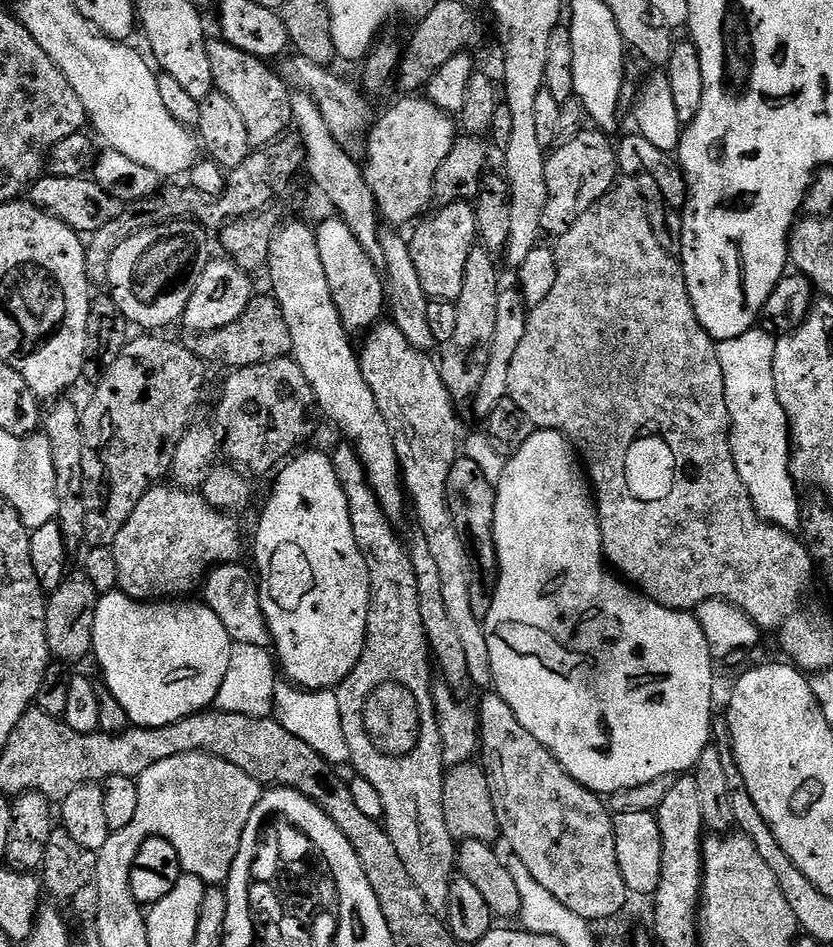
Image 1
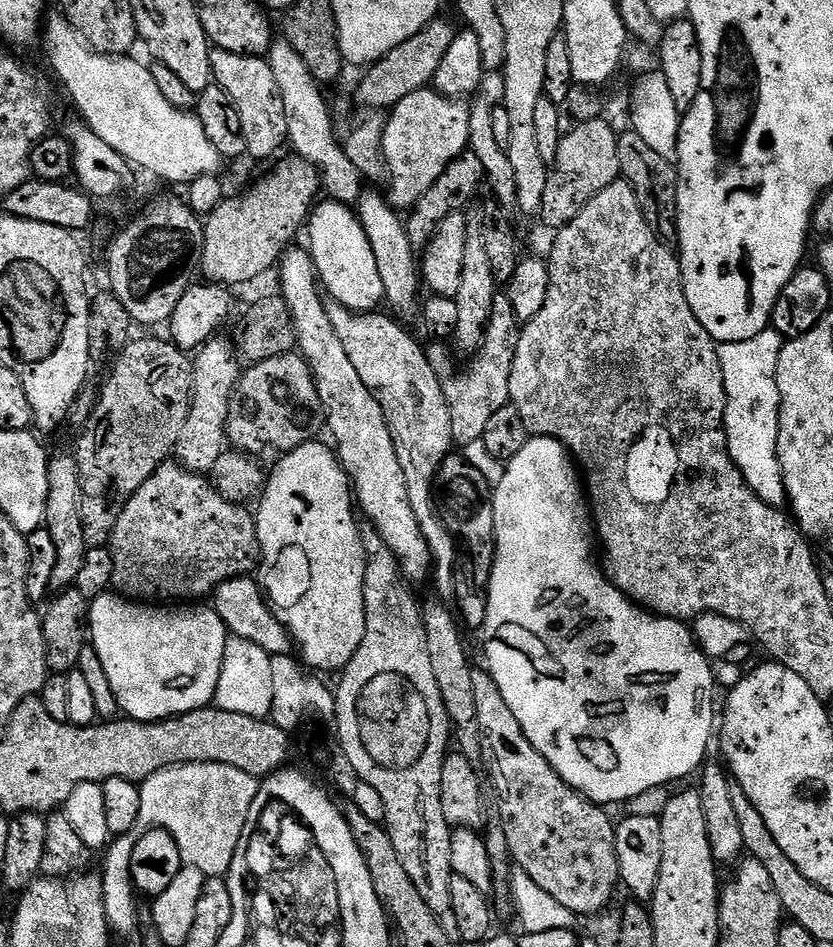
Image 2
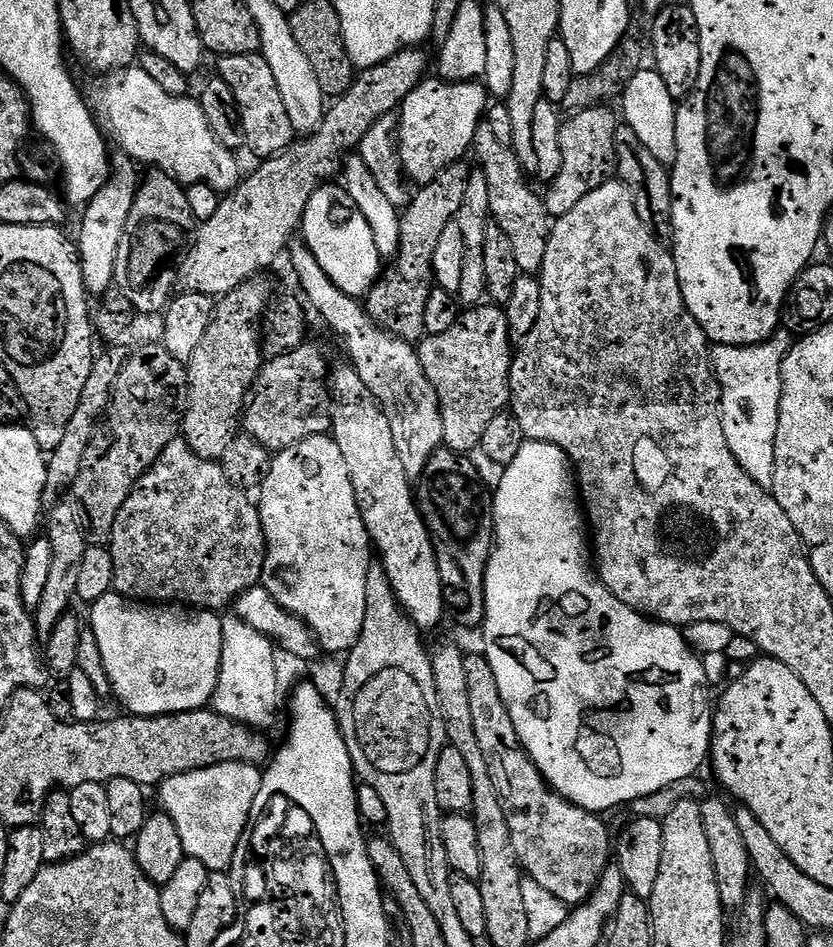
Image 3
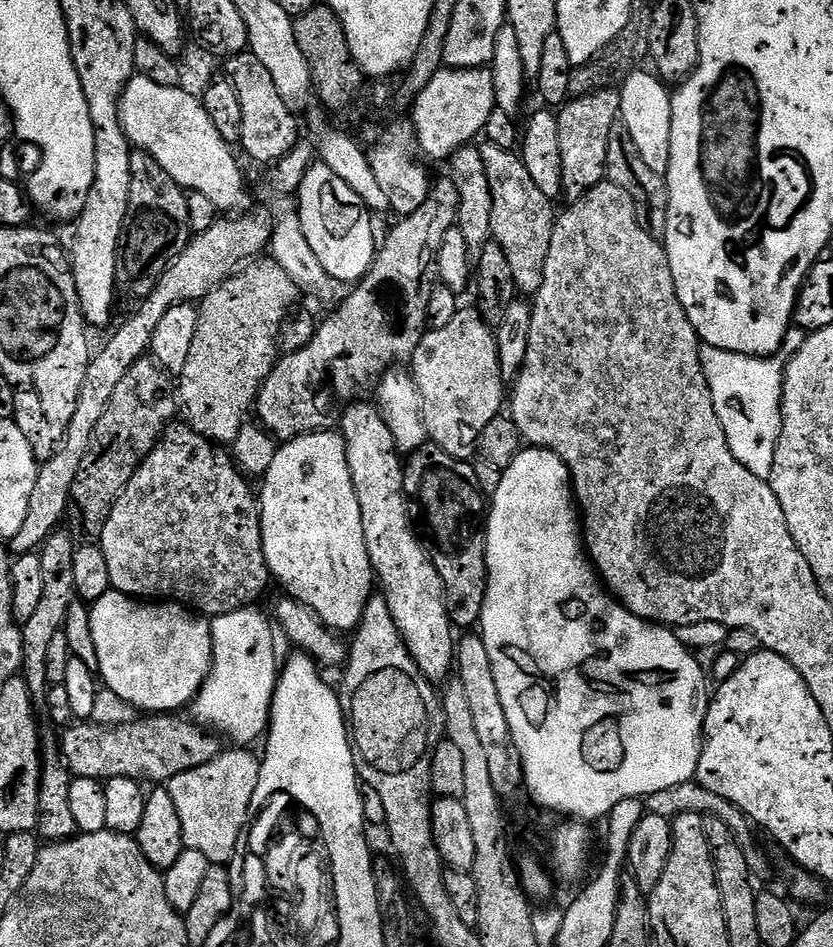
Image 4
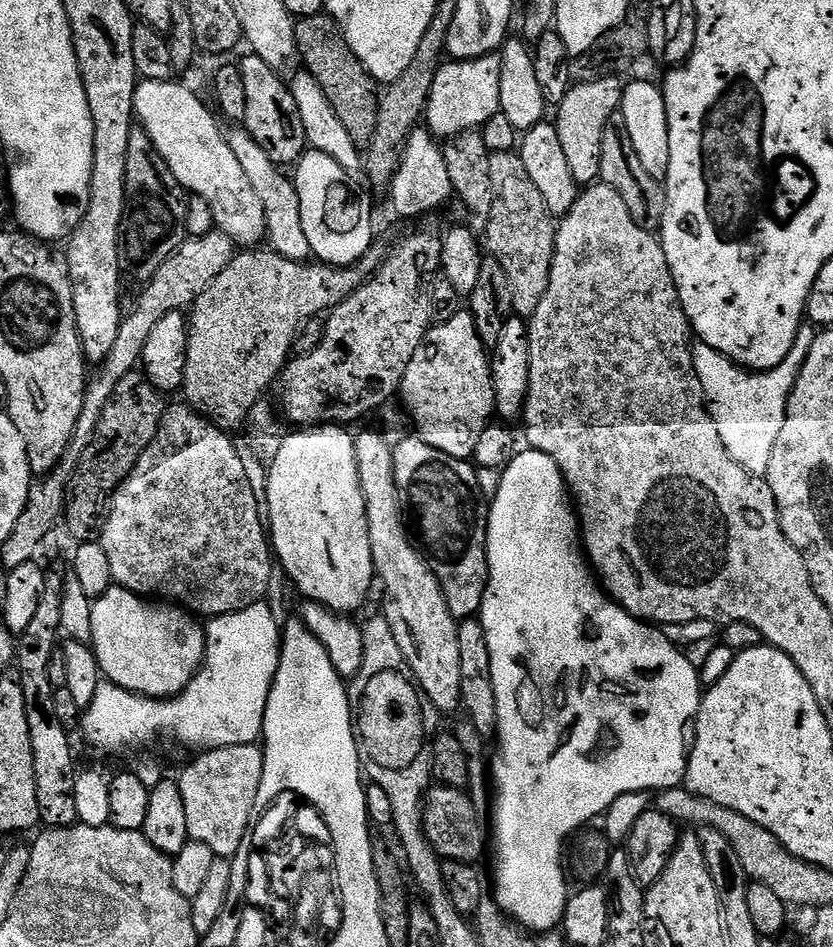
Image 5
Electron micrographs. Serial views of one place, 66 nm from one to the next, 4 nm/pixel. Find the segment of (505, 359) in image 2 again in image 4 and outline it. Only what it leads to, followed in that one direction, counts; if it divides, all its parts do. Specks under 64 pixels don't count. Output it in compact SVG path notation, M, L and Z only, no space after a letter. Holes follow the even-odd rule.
M461 307L458 313L455 314L454 318L451 319L449 324L442 329L425 331L424 336L418 342L418 346L412 355L412 359L410 361L410 371L412 373L412 377L414 378L414 382L418 386L418 390L420 391L422 402L424 403L424 425L428 431L429 441L431 441L435 447L441 448L441 450L446 454L453 456L455 460L471 461L473 457L477 455L478 445L480 443L480 439L482 438L482 430L486 430L488 423L494 422L494 418L501 415L503 408L500 407L502 407L503 404L505 407L506 404L506 381L504 375L502 374L502 370L500 369L498 346L496 345L496 334L493 325L488 324L475 307Z

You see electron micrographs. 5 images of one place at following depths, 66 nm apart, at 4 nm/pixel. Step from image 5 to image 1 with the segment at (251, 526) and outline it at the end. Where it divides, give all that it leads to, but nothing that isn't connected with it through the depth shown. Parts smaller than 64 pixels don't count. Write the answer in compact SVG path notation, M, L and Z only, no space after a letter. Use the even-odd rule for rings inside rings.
M154 486L144 495L142 502L138 502L138 506L134 506L134 514L130 514L130 518L126 518L126 522L122 526L122 530L118 530L118 538L114 538L111 550L117 563L117 582L119 591L126 593L131 600L143 600L145 602L164 602L169 598L188 598L192 591L201 587L202 581L212 569L218 567L219 564L234 564L241 559L240 555L244 552L244 540L240 537L240 528L235 524L233 517L227 512L222 512L214 506L207 503L199 491L185 490L175 486Z

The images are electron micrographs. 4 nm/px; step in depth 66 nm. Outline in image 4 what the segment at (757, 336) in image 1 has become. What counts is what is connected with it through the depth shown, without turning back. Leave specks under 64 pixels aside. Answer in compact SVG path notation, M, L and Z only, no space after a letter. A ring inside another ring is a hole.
M789 328L779 354L765 357L734 354L730 350L718 350L705 343L700 345L702 370L710 386L710 398L714 398L714 414L718 414L718 422L722 422L726 442L734 458L738 458L738 462L742 462L750 474L763 480L772 479L776 443L784 421L785 358L793 356L804 345L805 335L802 328Z

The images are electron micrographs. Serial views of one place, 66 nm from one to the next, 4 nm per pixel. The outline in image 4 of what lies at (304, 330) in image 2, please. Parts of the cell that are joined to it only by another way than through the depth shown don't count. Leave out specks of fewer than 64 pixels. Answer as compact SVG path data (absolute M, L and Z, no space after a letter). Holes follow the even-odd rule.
M364 402L353 403L343 413L342 435L350 474L354 482L354 494L358 494L358 506L362 510L362 530L366 534L366 550L370 554L372 571L378 581L378 588L386 606L390 606L390 614L394 614L394 622L406 642L406 650L410 650L410 658L414 658L418 670L422 670L426 679L444 682L453 675L458 643L457 637L455 635L452 637L454 625L448 616L444 583L438 570L432 564L432 557L425 541L423 544L412 529L412 516L408 513L410 501L404 495L402 453L396 449L394 434L390 434L390 426L386 426L384 414L375 403L360 403Z

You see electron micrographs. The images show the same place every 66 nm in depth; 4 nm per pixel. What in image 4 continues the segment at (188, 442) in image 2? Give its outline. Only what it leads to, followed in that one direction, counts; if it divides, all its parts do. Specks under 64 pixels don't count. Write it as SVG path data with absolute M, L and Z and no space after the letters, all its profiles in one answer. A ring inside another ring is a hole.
M257 258L199 301L198 330L190 342L190 359L186 370L178 374L178 408L183 423L217 446L231 445L238 438L256 395L276 365L280 329L301 296L294 278L276 260Z

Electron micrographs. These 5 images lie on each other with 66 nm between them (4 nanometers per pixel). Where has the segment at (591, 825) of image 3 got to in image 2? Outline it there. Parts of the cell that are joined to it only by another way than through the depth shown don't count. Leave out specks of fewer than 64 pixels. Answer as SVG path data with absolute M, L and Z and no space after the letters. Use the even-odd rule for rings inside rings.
M487 670L474 671L474 703L478 710L482 768L486 776L486 771L488 771L488 776L492 779L492 788L496 791L496 808L500 811L498 819L502 830L506 830L506 842L510 846L513 865L526 874L530 874L530 878L534 878L534 882L538 882L538 886L542 886L542 890L546 890L546 894L550 894L550 898L555 898L557 902L562 902L562 906L566 906L566 910L570 910L576 917L584 918L584 916L592 916L595 912L602 911L611 902L612 895L615 894L616 888L618 889L620 884L618 854L616 853L616 824L614 820L611 820L604 813L607 811L601 805L595 804L592 800L587 800L586 797L573 790L556 773L554 766L550 766L550 762L546 762L546 758L542 758L542 754L538 754L538 750L534 750L534 746L530 746L530 738L526 738L526 734L522 734L522 726L518 726L518 718L514 718L514 713L510 710L510 706L506 706L506 698L502 698L502 690L498 690L498 682L494 682L492 673Z

